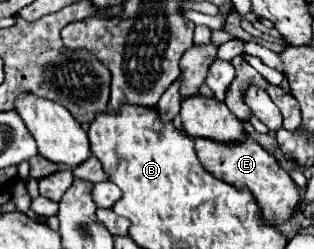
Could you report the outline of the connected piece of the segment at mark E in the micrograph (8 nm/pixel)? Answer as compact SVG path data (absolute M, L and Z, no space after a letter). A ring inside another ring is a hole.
M246 135L242 141L236 141L236 143L220 143L220 141L214 141L214 139L198 137L194 141L194 147L196 147L196 155L198 155L200 163L214 177L218 177L226 183L232 183L236 187L246 187L246 189L252 191L252 195L256 197L256 201L262 209L262 215L268 223L276 225L278 221L288 219L294 213L294 209L298 207L298 189L296 189L294 181L278 165L274 155L270 155L250 135Z

